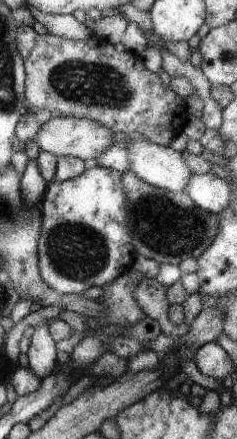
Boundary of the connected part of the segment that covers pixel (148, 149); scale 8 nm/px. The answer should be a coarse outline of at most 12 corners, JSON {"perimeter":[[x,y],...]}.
{"perimeter":[[130,139],[128,171],[184,193],[194,172],[180,151]]}

